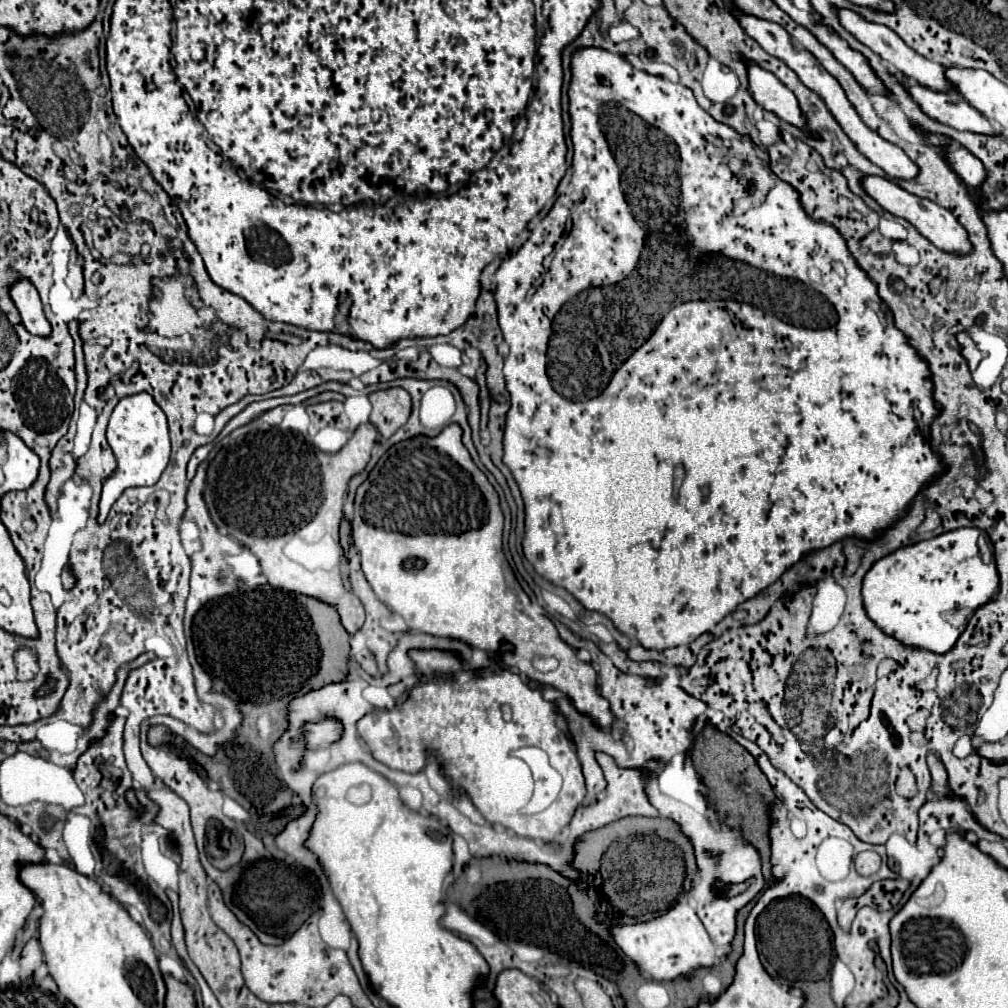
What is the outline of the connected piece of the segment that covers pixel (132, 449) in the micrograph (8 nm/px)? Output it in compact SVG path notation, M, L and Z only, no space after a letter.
M145 391L137 393L137 395L127 395L115 405L109 425L107 425L107 441L117 457L117 471L103 483L97 523L103 523L107 519L111 505L115 503L115 499L121 495L123 489L157 483L157 479L161 477L163 469L167 467L169 455L171 455L165 413L153 401L153 397Z

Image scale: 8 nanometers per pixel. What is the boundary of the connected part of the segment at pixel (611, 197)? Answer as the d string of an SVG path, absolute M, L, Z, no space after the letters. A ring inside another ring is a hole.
M583 47L571 55L571 83L569 83L567 95L569 95L569 117L571 117L571 141L573 141L571 181L565 193L557 197L547 217L541 223L537 223L537 227L531 231L531 237L527 239L527 243L513 257L505 259L495 273L495 285L497 285L495 301L497 301L497 313L499 313L499 327L509 345L509 355L505 359L503 373L505 373L507 389L511 393L511 409L507 413L507 423L505 423L503 463L511 469L513 477L517 475L517 485L519 485L519 491L525 503L523 553L527 561L535 567L535 571L547 581L551 581L553 585L565 587L585 609L607 615L621 633L629 637L635 635L645 649L661 651L667 647L691 643L693 639L697 639L697 635L713 629L739 603L743 603L745 599L751 599L761 589L765 589L769 583L775 583L785 569L789 569L793 563L797 563L797 559L801 559L805 551L813 551L817 547L823 549L835 543L837 539L843 539L845 535L873 539L877 531L901 519L913 495L917 495L917 491L921 491L921 487L925 487L929 479L935 479L945 469L941 459L937 459L937 455L929 451L929 443L927 443L929 423L937 415L937 409L931 397L933 385L929 383L927 363L917 355L917 351L913 351L913 347L909 347L909 343L905 343L905 337L901 335L901 331L883 323L879 315L881 299L877 297L877 287L857 267L857 263L849 259L849 251L845 247L845 241L841 241L841 235L837 235L837 229L829 227L827 223L817 223L809 219L797 203L797 193L781 181L771 191L773 203L767 203L766 197L770 189L775 186L776 176L766 162L757 158L754 144L750 139L745 139L745 142L734 140L728 148L730 171L738 179L744 177L749 183L753 182L756 187L753 194L748 194L736 201L736 211L732 211L732 214L739 215L739 217L731 217L731 201L741 197L747 185L745 181L743 183L735 181L735 177L727 171L725 145L729 145L731 139L741 139L741 137L731 127L717 123L707 111L703 111L687 87L679 83L671 83L665 77L655 77L645 71L639 71L633 65L629 65L621 55L615 55L611 51L605 51L599 47ZM645 125L655 125L659 129L645 127ZM659 131L665 131L671 137L679 153L675 145L671 143L659 145ZM629 209L633 211L639 223L641 221L673 223L673 219L681 219L683 215L681 233L687 237L689 249L693 253L721 255L727 259L735 257L735 263L739 265L725 265L725 271L727 271L725 273L725 297L715 297L715 301L685 303L687 299L685 279L669 279L669 275L661 275L659 279L655 275L633 275L633 270L637 266L639 255L645 245L647 231L633 219ZM549 255L553 259L545 271L543 261ZM811 267L817 267L821 271L821 283L809 279ZM809 317L833 317L833 319L837 317L837 323L829 323L829 327L809 327ZM631 329L641 329L641 337L639 335L635 337ZM587 389L589 393L597 391L597 395L593 395L593 399L581 399L581 393ZM677 463L685 467L687 477L680 487L679 499L675 501L673 499L673 467ZM705 483L709 485L707 501L703 501L703 495L701 495L701 487ZM527 509L529 509L529 549L527 549Z

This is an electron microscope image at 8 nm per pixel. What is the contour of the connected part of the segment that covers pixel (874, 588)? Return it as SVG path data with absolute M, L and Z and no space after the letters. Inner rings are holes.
M977 527L947 531L933 539L899 547L875 561L863 579L867 615L907 647L921 647L933 653L949 651L973 611L997 595L999 575L995 563L983 563L977 549L981 535L983 531Z

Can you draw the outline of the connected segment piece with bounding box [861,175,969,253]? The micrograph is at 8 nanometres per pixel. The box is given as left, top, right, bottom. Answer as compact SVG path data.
M867 175L861 179L861 185L863 189L885 209L889 211L891 215L895 217L901 217L905 221L909 221L923 237L927 237L933 245L937 245L939 249L943 251L949 251L949 253L965 253L969 251L969 239L965 235L965 229L963 225L957 223L957 219L943 207L939 207L937 203L929 201L929 199L921 199L917 195L911 195L907 193L905 189L901 189L895 181L891 179L885 179L885 177L877 177L877 175Z

